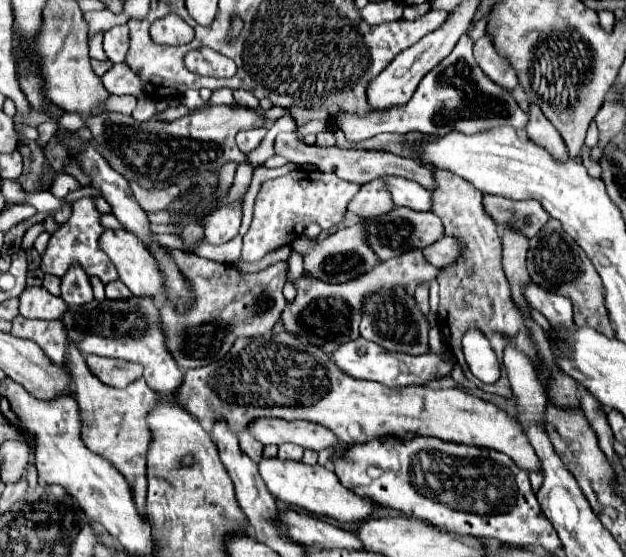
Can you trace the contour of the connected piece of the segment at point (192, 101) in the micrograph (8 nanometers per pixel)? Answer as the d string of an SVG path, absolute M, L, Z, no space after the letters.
M190 89L182 95L181 104L185 105L193 112L205 107L206 102L200 97L199 91Z

